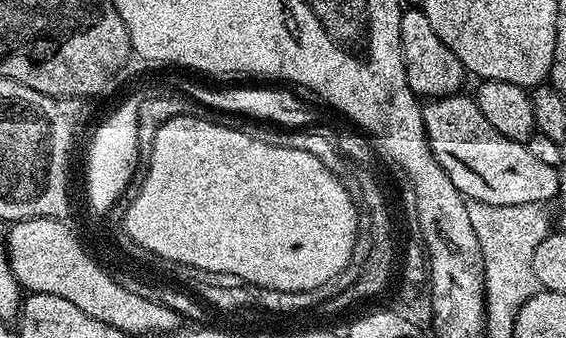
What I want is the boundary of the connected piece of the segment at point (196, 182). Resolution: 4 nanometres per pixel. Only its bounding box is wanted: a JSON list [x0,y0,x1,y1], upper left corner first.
[123,114,358,292]

